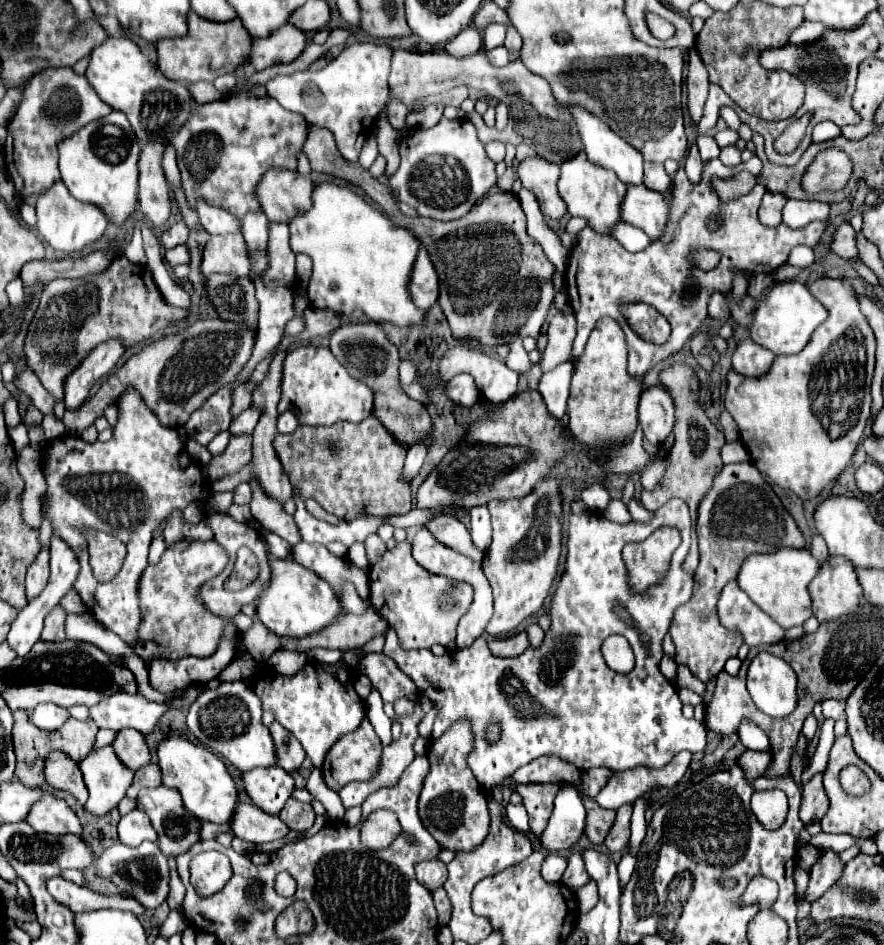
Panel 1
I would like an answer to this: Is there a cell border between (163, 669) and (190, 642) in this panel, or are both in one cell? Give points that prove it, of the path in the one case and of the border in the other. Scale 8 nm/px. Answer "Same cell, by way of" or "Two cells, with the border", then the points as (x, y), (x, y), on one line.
Two cells, with the border (148, 667), (151, 661), (155, 659), (176, 661), (187, 657), (207, 658), (212, 656), (217, 650), (219, 637), (222, 635), (225, 623)

